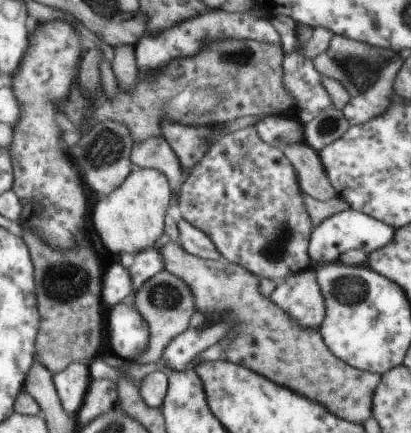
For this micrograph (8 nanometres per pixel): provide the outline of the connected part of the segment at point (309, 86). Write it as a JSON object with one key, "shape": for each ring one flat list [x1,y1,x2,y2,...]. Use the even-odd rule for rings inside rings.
{"shape":[[299,51,285,53,282,61,282,85,294,96,298,111,308,110,315,116,331,106,321,79,321,75,313,69,310,58]]}

